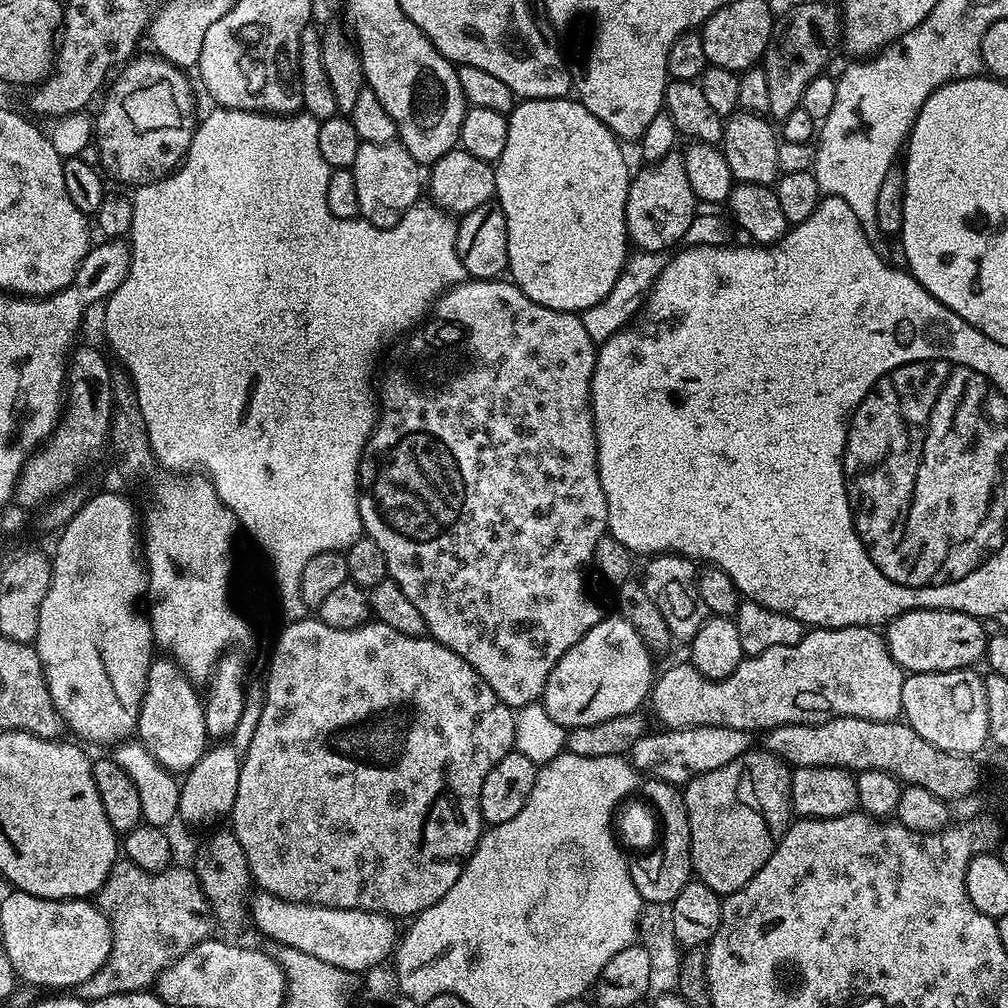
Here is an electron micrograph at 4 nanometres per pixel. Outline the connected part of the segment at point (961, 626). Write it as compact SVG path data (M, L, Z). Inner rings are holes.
M919 608L903 612L887 625L888 649L908 674L971 669L975 665L972 663L985 655L988 646L988 636L980 624L983 623L977 617L965 612L950 612L947 608Z

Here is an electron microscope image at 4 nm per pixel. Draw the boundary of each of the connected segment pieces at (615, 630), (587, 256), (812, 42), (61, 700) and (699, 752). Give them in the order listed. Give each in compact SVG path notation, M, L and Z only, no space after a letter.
M618 614L605 615L598 626L594 626L594 630L590 630L579 642L570 646L570 650L562 654L554 670L550 670L542 697L546 714L550 714L550 718L554 718L554 722L558 722L566 730L571 730L637 711L641 707L639 704L649 699L654 683L651 660L654 660L653 655L645 647L634 626L630 626L630 622L626 622Z
M561 98L559 100L525 100L521 99L516 107L508 113L508 129L506 130L506 150L502 150L500 159L495 161L496 194L495 199L504 211L506 230L508 231L508 267L511 283L516 284L538 306L546 306L550 310L575 312L583 314L587 308L602 302L606 294L618 282L620 272L630 255L630 241L628 227L626 226L626 194L630 171L624 161L624 152L616 141L617 133L609 128L603 120L599 120L586 106L576 98Z
M809 2L775 17L770 42L762 57L766 90L770 90L767 115L773 121L782 122L794 114L802 102L802 94L806 94L806 86L827 69L828 60L837 51L841 40L841 19L824 4Z
M100 490L97 496L89 495L84 501L82 510L74 514L74 518L59 533L60 541L56 544L56 553L51 553L52 581L50 590L46 590L46 598L42 598L42 610L38 614L38 634L34 641L34 647L40 665L44 668L44 681L48 683L52 704L56 707L56 713L60 715L61 721L81 741L89 740L92 744L112 744L124 742L129 739L128 735L136 732L136 723L140 717L142 698L148 681L148 671L154 659L154 641L152 639L152 624L148 621L147 615L136 603L145 599L148 591L148 573L138 555L138 518L134 516L131 504L126 500L125 495L118 492Z
M694 726L659 731L649 731L633 743L630 763L637 773L677 786L687 784L695 776L716 770L718 766L726 766L726 762L734 762L734 758L753 747L754 740L753 733L734 730L730 726Z

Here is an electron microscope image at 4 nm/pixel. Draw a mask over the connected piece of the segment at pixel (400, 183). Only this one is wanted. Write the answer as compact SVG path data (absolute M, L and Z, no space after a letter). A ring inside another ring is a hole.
M361 142L358 155L352 163L354 186L358 190L358 206L360 216L376 228L393 228L421 199L420 196L420 165L406 150L403 144L391 142Z

